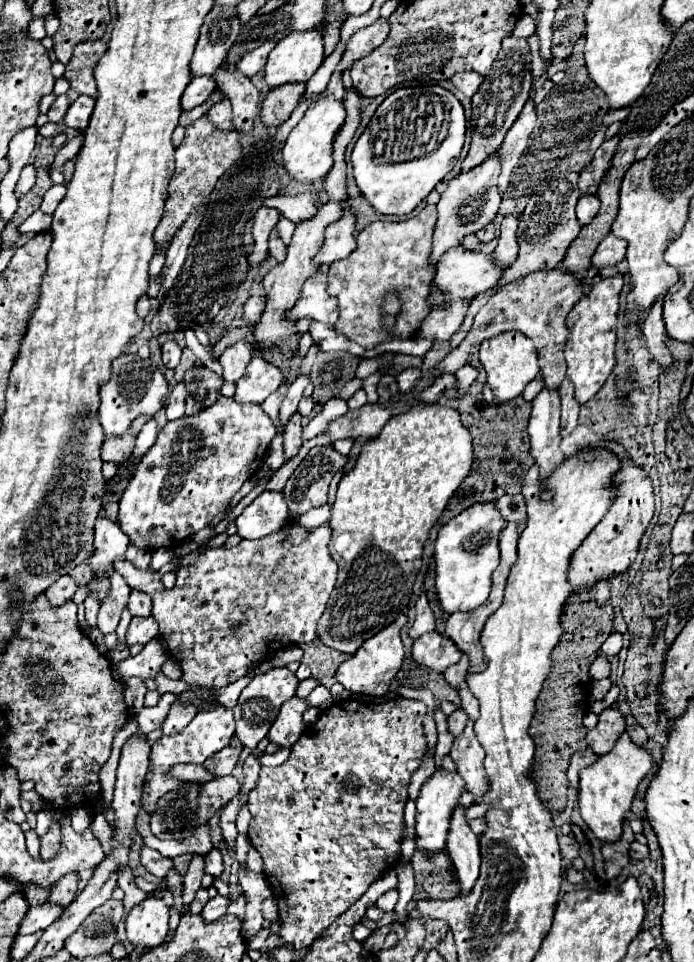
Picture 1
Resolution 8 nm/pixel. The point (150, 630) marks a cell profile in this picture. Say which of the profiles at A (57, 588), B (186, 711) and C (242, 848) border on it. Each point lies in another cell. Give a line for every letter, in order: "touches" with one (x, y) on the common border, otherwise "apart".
A: apart
B: apart
C: apart

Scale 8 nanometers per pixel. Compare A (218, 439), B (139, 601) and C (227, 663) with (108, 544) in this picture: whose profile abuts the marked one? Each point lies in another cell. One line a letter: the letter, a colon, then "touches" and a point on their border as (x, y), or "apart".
A: touches (123, 531)
B: apart
C: touches (115, 561)

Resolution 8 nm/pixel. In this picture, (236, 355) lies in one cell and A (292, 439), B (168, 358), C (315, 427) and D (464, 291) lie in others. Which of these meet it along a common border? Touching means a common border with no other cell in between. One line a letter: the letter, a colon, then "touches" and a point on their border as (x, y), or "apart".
A: apart
B: apart
C: apart
D: apart

